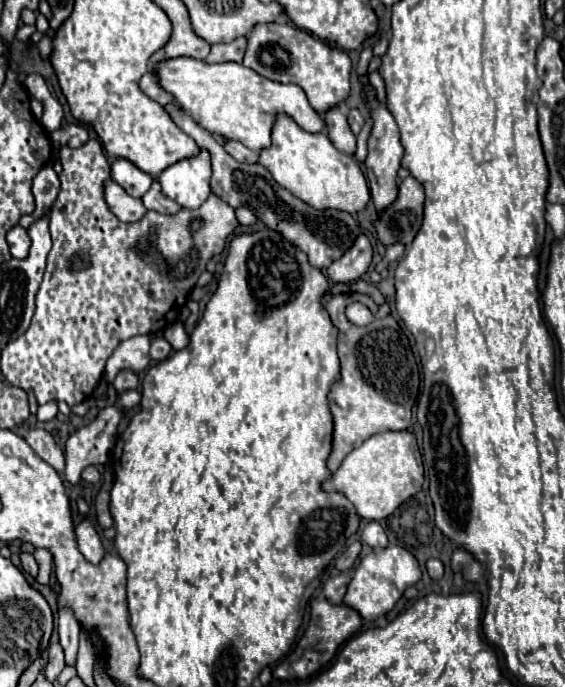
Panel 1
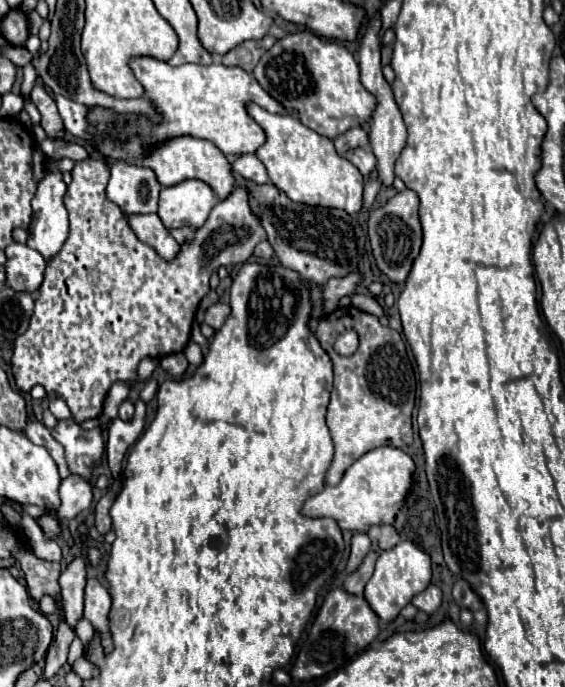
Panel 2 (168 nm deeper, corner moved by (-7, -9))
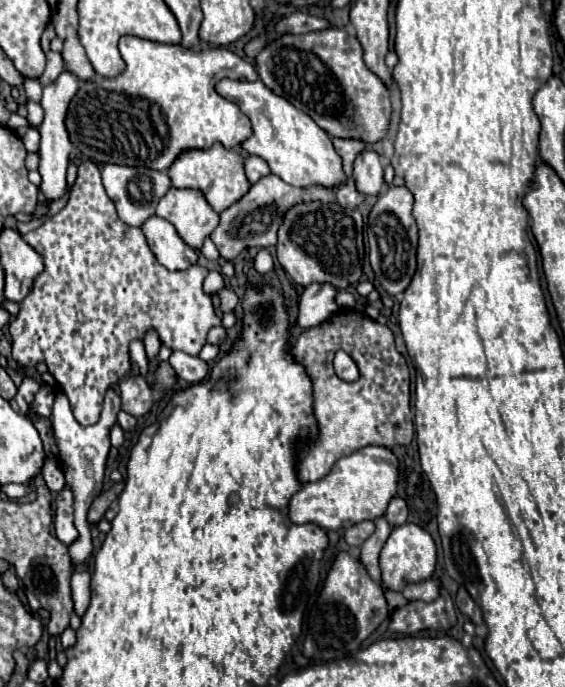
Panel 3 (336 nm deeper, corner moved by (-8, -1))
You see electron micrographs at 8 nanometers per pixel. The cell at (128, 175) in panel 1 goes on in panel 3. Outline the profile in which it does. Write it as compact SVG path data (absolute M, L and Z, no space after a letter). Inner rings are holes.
M104 165L102 167L102 183L106 195L114 201L118 217L132 227L142 227L148 217L154 215L158 201L170 189L170 177L164 171L152 171L144 167L126 167L126 165Z

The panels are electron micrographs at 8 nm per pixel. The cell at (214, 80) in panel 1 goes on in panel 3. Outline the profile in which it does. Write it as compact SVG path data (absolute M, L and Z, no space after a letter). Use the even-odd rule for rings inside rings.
M124 35L118 41L118 49L126 63L124 73L110 79L96 77L94 81L84 81L74 99L70 101L66 113L68 137L84 159L96 165L114 163L114 165L166 171L186 151L192 149L204 151L210 149L214 143L222 143L226 149L232 149L238 147L252 133L248 117L234 103L226 101L214 91L214 83L220 81L222 77L256 81L258 73L248 61L220 47L206 47L202 51L192 51L184 49L182 45L164 45L132 35Z

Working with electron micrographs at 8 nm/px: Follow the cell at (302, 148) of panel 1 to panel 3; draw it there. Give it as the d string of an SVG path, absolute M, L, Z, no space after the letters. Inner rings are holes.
M224 77L216 83L216 91L246 113L252 125L252 135L242 141L242 149L248 155L262 157L274 175L294 187L324 185L336 189L346 183L342 159L334 151L328 133L324 133L324 129L320 129L304 111L296 109L290 101L268 89L260 79L240 81Z

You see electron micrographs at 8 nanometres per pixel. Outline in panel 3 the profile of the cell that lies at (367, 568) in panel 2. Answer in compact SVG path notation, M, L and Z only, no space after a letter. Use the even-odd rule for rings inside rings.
M378 517L374 519L374 525L376 525L376 531L364 541L364 545L360 547L360 561L364 563L364 567L368 569L370 577L380 583L382 581L382 573L380 573L380 567L378 567L378 555L380 555L380 549L384 545L384 541L388 539L392 527L388 525L386 517Z

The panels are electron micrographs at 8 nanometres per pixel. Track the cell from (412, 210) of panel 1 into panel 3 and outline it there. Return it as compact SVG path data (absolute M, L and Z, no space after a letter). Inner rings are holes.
M390 187L384 195L378 197L376 205L368 217L368 257L374 269L380 287L390 295L396 297L406 291L414 273L416 273L416 245L418 245L418 227L412 217L412 203L414 197L406 187Z

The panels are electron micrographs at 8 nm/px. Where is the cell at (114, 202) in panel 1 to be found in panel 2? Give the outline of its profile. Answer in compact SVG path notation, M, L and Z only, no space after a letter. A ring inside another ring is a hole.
M145 213L145 215L135 215L127 217L133 233L151 245L163 259L173 259L179 253L179 243L167 233L165 225L159 221L157 213Z

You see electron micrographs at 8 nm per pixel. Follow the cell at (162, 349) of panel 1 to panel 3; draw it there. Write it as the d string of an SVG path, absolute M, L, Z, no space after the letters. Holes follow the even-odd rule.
M174 351L168 361L170 361L172 369L176 371L176 375L180 379L184 379L186 383L190 383L190 385L204 381L208 377L208 371L210 371L206 361L202 361L200 357L186 355L182 351Z

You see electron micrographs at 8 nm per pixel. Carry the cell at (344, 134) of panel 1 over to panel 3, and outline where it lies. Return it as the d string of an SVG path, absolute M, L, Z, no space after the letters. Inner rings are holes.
M362 151L354 163L354 185L362 195L378 195L384 185L382 159L374 151Z

